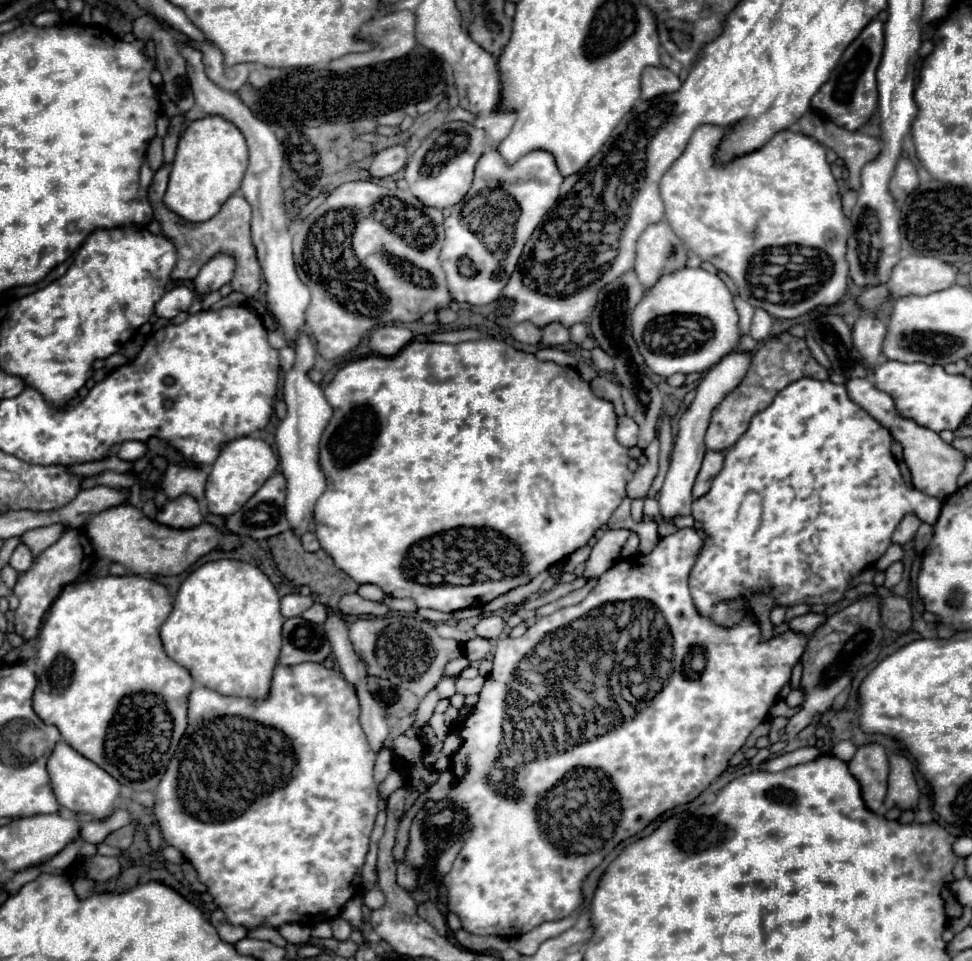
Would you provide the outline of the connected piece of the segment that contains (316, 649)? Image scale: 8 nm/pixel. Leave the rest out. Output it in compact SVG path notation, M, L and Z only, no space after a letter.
M302 616L286 618L282 626L280 664L292 666L300 662L324 662L324 658L330 654L332 648L320 624L312 624Z

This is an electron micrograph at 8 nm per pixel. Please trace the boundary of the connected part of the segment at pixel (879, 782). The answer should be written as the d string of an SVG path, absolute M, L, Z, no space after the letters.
M878 744L858 748L852 762L848 762L848 768L852 776L860 782L866 808L876 814L882 812L888 778L888 758L884 748Z

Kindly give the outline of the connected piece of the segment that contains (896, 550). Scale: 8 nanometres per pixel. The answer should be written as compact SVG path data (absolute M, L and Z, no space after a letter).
M892 544L890 548L888 548L888 552L878 560L878 564L876 564L876 568L878 570L886 570L890 564L894 564L894 562L898 562L900 558L904 556L904 550L902 550L902 546L900 544Z

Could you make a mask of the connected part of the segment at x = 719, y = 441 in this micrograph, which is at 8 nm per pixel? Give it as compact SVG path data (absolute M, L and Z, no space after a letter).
M786 332L778 338L770 338L770 340L762 342L762 346L752 356L752 364L750 364L744 380L728 396L724 396L724 400L712 410L710 424L708 424L706 438L704 438L706 450L726 452L728 448L732 448L736 444L736 440L746 432L750 418L756 412L764 410L774 400L776 392L780 392L782 388L786 388L788 384L792 384L800 378L828 380L828 372L814 360L814 356L810 354L810 350L802 338L796 338Z

